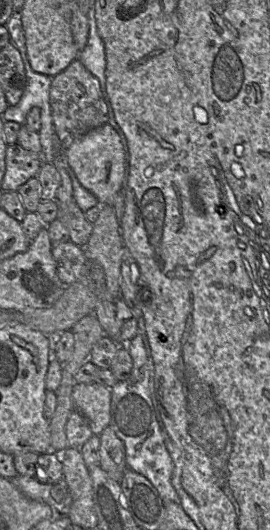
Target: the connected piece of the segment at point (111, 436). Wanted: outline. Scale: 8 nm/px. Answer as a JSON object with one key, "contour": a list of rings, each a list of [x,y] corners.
{"contour":[[[110,425],[102,431],[99,437],[99,465],[110,478],[120,483],[128,468],[124,443]]]}

